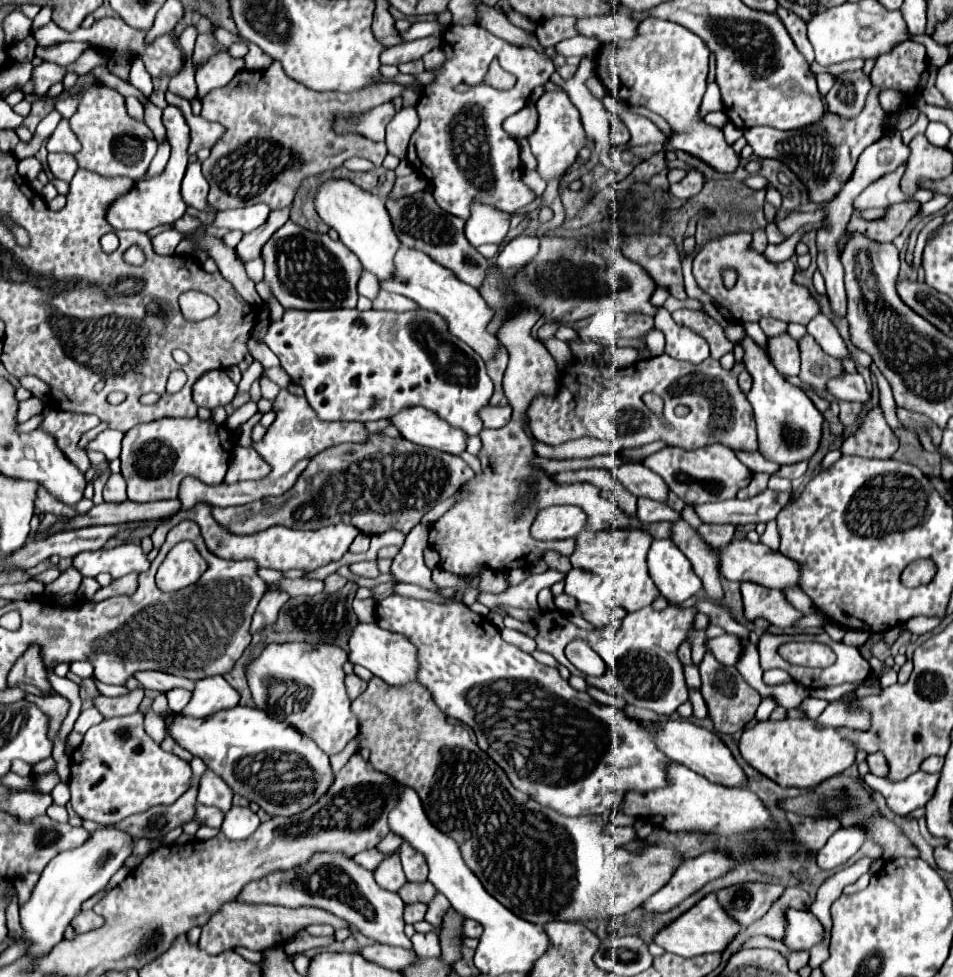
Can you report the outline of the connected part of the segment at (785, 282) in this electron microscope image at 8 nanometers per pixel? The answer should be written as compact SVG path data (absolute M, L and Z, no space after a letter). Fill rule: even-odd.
M736 233L736 235L724 235L722 239L708 243L694 257L694 279L698 287L704 293L708 293L720 307L724 307L730 313L732 321L736 323L742 325L758 323L762 317L774 317L784 323L808 325L810 319L820 313L820 301L816 295L810 293L808 287L794 283L796 265L792 261L782 263L766 261L764 255L748 249L750 241L752 241L750 233ZM730 269L738 273L736 285L732 289L728 289L722 279L722 275Z

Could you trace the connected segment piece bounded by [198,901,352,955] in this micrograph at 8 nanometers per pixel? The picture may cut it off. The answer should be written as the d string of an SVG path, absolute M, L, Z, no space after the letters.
M228 901L216 911L210 921L202 927L202 935L198 941L200 951L206 951L208 955L218 955L222 951L230 951L236 947L246 947L252 951L266 951L276 945L284 945L288 939L292 939L298 931L306 929L312 923L324 923L332 925L334 929L344 929L352 927L344 919L332 915L330 911L318 909L318 907L282 907L282 905L266 905L266 903L240 903L240 901Z

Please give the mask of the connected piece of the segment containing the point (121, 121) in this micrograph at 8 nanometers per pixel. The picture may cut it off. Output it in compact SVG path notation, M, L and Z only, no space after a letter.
M90 83L84 85L72 85L72 89L64 91L62 95L78 95L78 109L70 117L70 127L76 131L82 149L76 153L76 163L80 169L88 169L92 173L98 173L102 177L130 177L138 179L140 175L146 173L152 157L158 151L158 143L154 139L154 133L144 121L136 121L134 117L128 115L124 97L106 85L100 83Z

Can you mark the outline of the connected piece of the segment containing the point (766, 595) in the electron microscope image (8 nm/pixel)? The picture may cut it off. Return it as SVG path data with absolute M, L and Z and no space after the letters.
M744 581L742 597L744 597L744 613L748 621L754 621L756 617L764 617L776 627L792 627L804 617L796 607L792 607L792 603L786 599L782 591L768 589L760 583Z

